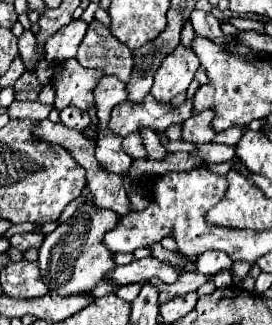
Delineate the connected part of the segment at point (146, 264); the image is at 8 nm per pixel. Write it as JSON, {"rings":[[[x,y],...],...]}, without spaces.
{"rings":[[[146,257],[140,261],[132,261],[124,267],[114,267],[112,271],[108,271],[104,275],[104,281],[116,285],[116,287],[124,287],[130,283],[146,283],[152,277],[160,279],[162,283],[174,283],[178,273],[172,265],[166,265],[154,257]]]}

